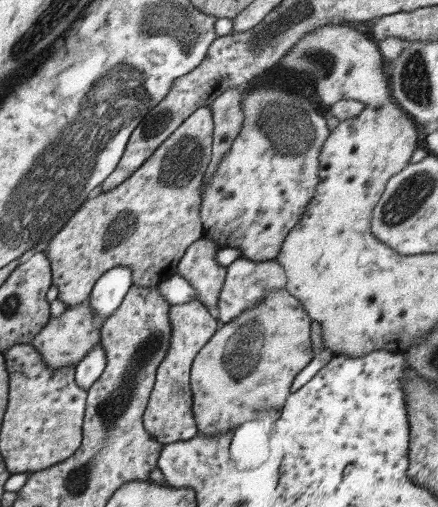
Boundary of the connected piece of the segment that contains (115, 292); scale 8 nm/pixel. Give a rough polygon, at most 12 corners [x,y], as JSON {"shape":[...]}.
{"shape":[[129,267],[101,275],[87,300],[100,323],[132,285]]}

